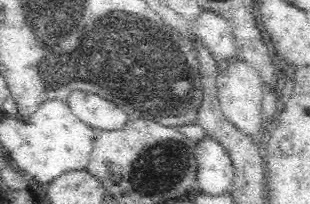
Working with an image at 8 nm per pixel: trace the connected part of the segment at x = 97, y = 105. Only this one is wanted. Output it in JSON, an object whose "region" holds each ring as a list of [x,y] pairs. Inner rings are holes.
{"region":[[[72,92],[68,98],[72,112],[90,128],[118,130],[126,122],[126,114],[112,102],[90,92]]]}

